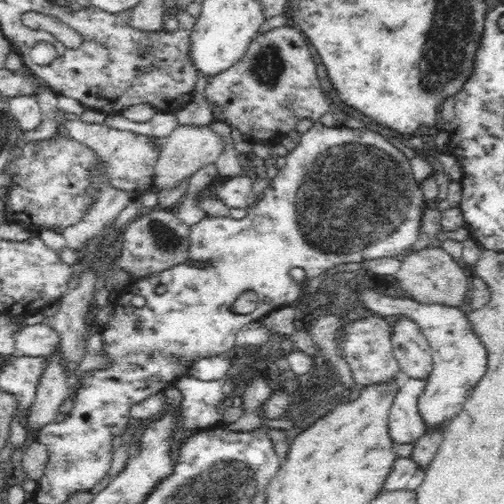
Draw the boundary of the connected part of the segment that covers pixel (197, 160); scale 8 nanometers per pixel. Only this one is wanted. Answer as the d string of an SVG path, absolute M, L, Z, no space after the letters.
M180 125L167 136L162 138L159 148L156 166L154 166L154 178L148 191L158 193L163 188L168 188L190 179L190 177L203 166L215 163L224 148L224 139L210 127L198 125Z

